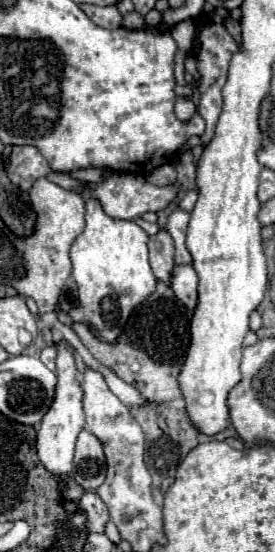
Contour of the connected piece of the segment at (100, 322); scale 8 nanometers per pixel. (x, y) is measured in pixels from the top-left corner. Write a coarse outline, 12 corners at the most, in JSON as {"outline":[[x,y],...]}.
{"outline":[[86,199],[70,249],[78,307],[114,341],[154,289],[148,235]]}

